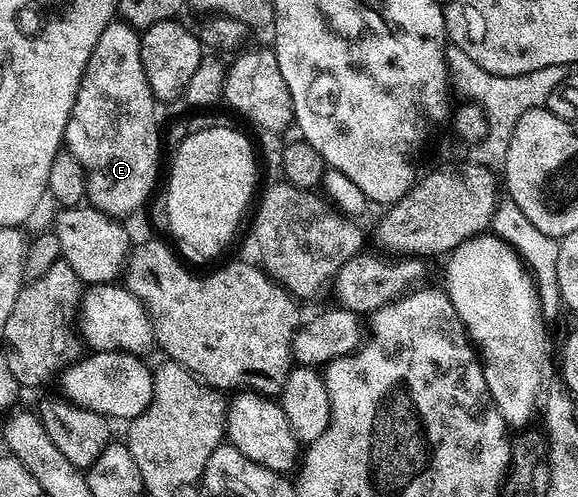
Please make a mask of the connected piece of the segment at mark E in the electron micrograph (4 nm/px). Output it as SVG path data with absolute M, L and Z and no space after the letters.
M115 18L108 26L104 26L104 34L100 34L96 50L92 50L84 66L76 102L72 106L72 114L66 127L64 148L78 159L80 166L86 171L89 203L107 216L115 218L126 218L122 216L136 211L142 203L145 205L151 199L150 191L158 180L160 128L158 132L158 116L154 113L156 101L144 74L144 62L140 62L141 41L139 29L121 18Z

